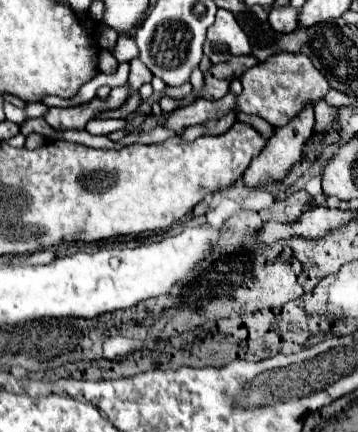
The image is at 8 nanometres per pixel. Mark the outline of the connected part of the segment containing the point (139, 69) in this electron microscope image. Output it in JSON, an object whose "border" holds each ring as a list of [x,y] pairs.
{"border":[[[138,58],[133,59],[130,62],[130,72],[128,77],[130,86],[128,98],[139,91],[143,84],[150,83],[152,78],[153,74],[151,71]]]}

